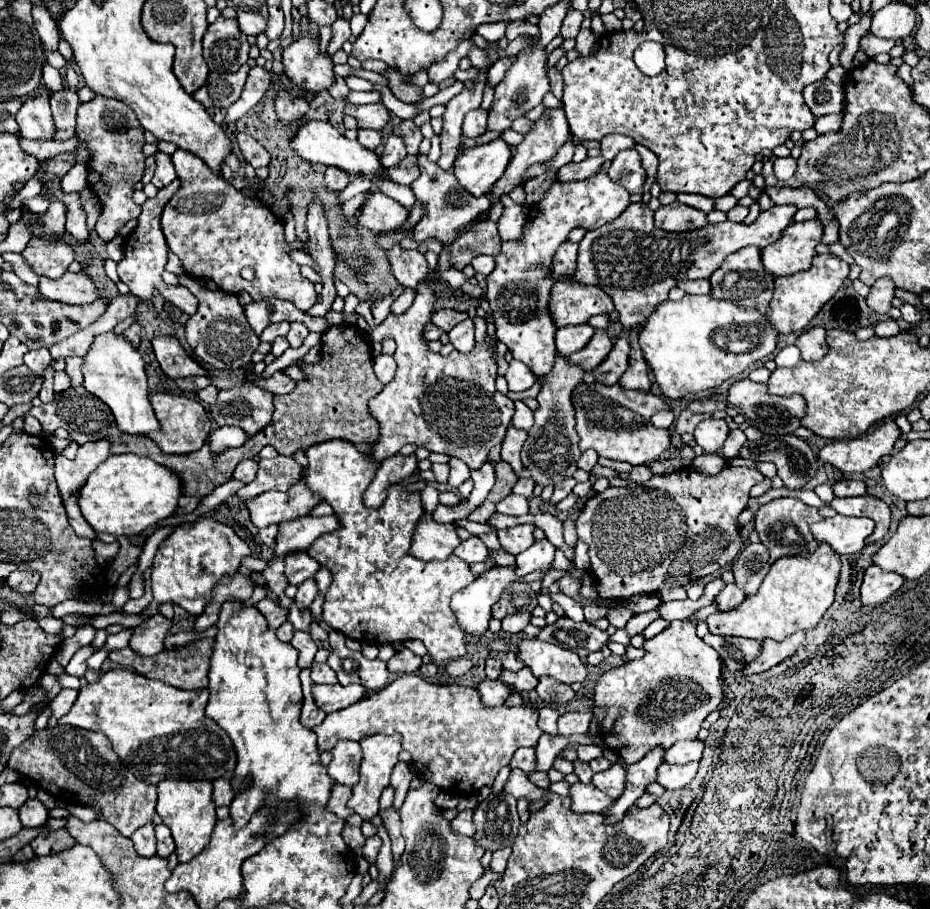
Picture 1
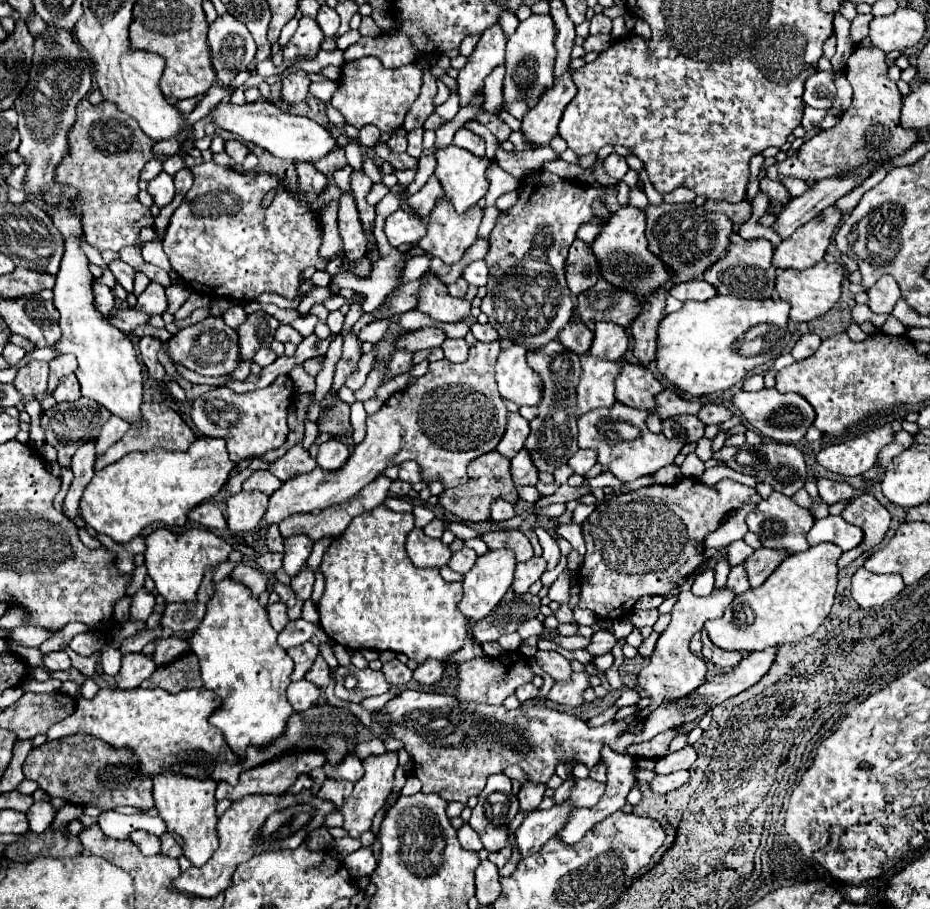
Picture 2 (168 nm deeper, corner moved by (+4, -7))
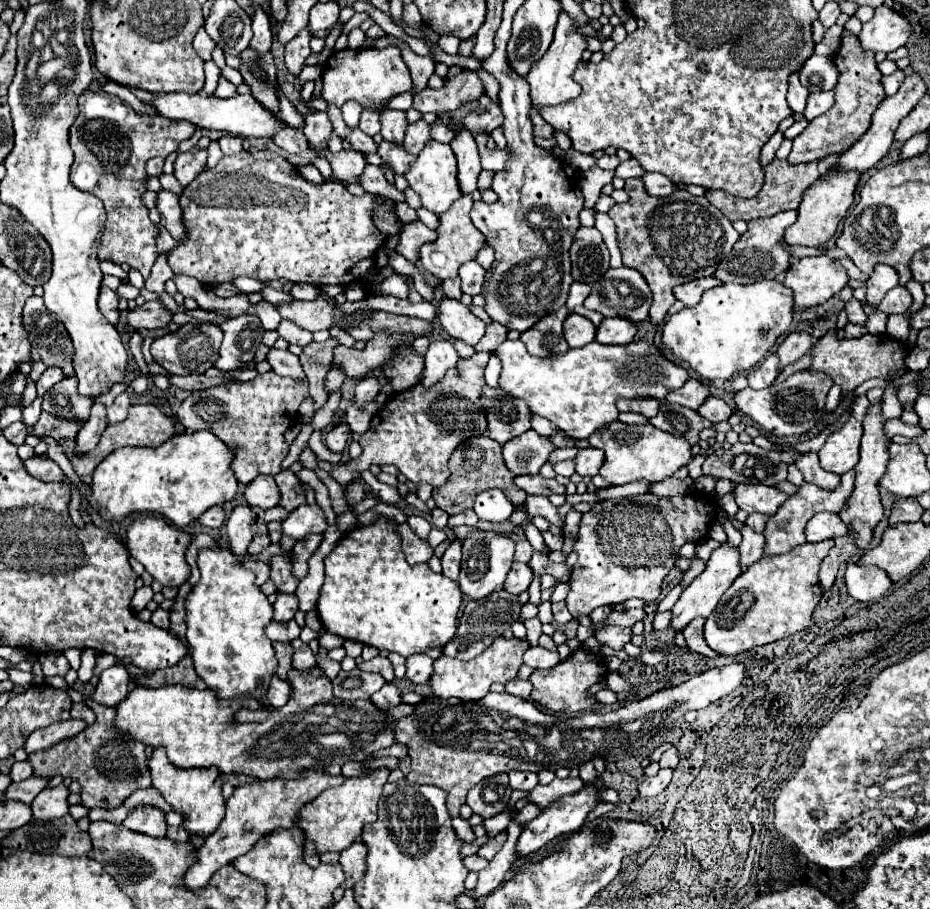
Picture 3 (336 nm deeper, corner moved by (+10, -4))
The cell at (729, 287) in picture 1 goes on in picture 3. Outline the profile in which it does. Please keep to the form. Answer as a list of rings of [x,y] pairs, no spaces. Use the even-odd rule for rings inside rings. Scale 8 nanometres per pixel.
[[[781,211],[779,215],[767,219],[753,219],[747,223],[747,231],[741,235],[737,245],[733,245],[731,253],[719,263],[715,277],[721,283],[741,283],[751,285],[757,281],[781,281],[787,267],[789,267],[789,253],[779,245],[785,227],[793,223],[793,211]]]

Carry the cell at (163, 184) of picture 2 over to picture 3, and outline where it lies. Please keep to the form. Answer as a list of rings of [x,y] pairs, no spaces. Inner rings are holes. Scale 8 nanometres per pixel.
[[[161,189],[157,193],[157,205],[155,209],[161,215],[161,225],[173,235],[173,239],[185,239],[185,227],[181,223],[181,207],[179,197],[171,191]]]

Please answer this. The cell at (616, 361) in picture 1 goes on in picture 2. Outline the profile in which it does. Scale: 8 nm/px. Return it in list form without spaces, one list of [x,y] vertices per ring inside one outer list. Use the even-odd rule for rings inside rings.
[[[623,362],[623,370],[615,380],[615,398],[619,404],[637,410],[655,410],[655,396],[663,392],[663,384],[639,364]]]

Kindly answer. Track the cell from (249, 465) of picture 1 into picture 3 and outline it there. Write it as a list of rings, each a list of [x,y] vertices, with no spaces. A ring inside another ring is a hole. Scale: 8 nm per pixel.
[[[257,475],[253,483],[245,485],[245,499],[253,507],[271,509],[279,503],[279,487],[273,479],[273,475]]]

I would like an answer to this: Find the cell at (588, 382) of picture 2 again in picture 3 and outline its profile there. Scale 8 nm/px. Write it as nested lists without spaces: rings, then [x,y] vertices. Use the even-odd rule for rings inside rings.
[[[503,341],[495,353],[501,361],[499,387],[513,399],[521,399],[527,407],[553,421],[573,439],[587,439],[595,429],[617,419],[617,397],[653,395],[665,399],[665,395],[687,381],[687,371],[669,363],[655,345],[645,341],[633,341],[629,345],[601,345],[591,341],[581,349],[569,349],[561,357],[537,359],[531,357],[525,345],[517,341]]]

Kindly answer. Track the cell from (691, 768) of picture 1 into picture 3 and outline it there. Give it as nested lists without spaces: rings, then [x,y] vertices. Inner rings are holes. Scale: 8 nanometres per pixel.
[[[659,769],[659,773],[655,777],[645,777],[639,783],[639,795],[641,797],[659,795],[671,783],[671,775],[673,775],[673,769]]]

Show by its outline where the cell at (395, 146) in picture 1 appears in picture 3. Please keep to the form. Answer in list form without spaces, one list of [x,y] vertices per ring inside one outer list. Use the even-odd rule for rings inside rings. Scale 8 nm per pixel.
[[[393,109],[383,111],[383,115],[381,115],[381,135],[383,135],[385,141],[401,145],[405,129],[407,129],[405,111],[393,111]]]

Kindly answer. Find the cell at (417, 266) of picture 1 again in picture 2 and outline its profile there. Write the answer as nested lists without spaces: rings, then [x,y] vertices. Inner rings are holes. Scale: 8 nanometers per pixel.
[[[427,276],[425,284],[419,290],[419,306],[421,312],[429,314],[437,322],[461,322],[471,316],[471,302],[465,298],[453,298],[437,278]]]

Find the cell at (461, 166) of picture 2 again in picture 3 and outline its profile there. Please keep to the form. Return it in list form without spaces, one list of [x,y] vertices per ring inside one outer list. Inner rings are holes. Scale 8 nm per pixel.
[[[429,141],[425,145],[425,149],[421,151],[421,155],[417,157],[415,163],[411,163],[405,179],[409,181],[409,187],[421,197],[421,203],[425,209],[433,211],[433,213],[443,213],[445,209],[449,209],[457,199],[463,197],[459,181],[457,181],[457,161],[455,161],[455,153],[451,149],[449,143],[439,143],[439,141]]]

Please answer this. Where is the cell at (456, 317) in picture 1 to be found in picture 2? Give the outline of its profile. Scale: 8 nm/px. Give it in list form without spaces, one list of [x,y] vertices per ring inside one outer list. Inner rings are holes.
[[[423,328],[423,330],[399,334],[397,340],[393,342],[393,346],[395,346],[397,350],[417,352],[417,350],[441,346],[443,340],[445,340],[445,332],[443,332],[443,330],[439,330],[439,328]]]

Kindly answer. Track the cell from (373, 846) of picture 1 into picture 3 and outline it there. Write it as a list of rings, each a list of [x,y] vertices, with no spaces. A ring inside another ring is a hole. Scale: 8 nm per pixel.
[[[353,843],[351,847],[347,847],[345,851],[341,851],[341,867],[345,871],[345,883],[343,889],[353,887],[357,881],[361,881],[361,877],[365,875],[365,855],[367,855],[367,847],[363,843]]]

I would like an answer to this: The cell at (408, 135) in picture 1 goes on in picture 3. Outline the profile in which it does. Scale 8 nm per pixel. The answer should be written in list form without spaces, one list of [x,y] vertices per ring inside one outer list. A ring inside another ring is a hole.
[[[423,119],[417,123],[411,123],[405,133],[405,151],[409,151],[411,155],[419,155],[429,139],[431,139],[429,125]]]

